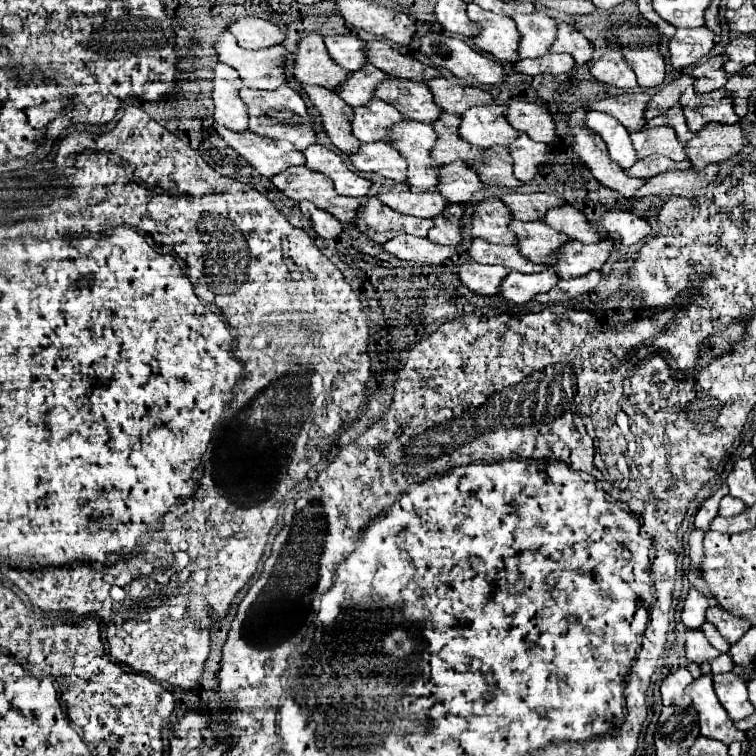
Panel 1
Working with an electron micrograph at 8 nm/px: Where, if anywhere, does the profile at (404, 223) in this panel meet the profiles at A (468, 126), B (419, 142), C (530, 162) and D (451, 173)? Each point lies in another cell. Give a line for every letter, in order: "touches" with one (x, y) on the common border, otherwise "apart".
A: apart
B: apart
C: apart
D: apart

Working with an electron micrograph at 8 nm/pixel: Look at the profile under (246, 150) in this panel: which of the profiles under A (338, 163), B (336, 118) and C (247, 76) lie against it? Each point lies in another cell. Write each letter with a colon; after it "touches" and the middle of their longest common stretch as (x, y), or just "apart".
A: touches (304, 158)
B: apart
C: apart

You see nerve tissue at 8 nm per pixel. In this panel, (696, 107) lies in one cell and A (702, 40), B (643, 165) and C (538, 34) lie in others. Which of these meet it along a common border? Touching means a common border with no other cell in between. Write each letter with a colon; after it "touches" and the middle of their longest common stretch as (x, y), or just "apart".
A: apart
B: apart
C: apart

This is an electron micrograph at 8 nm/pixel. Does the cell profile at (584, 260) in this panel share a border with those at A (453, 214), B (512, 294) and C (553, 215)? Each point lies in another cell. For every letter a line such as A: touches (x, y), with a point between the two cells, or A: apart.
A: apart
B: touches (556, 272)
C: touches (587, 243)

